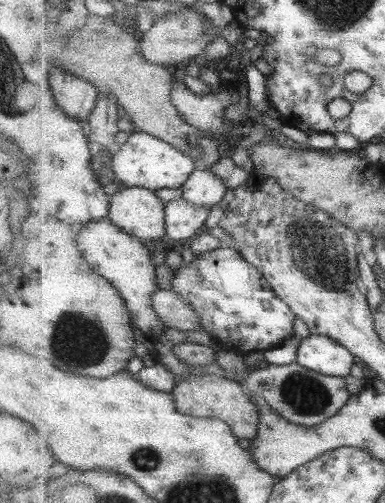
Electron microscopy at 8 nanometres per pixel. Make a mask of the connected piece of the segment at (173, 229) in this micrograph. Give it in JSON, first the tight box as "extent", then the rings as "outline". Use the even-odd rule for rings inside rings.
{"extent":[165,198,211,240],"outline":[[[180,198],[165,204],[166,234],[174,240],[195,238],[207,228],[211,210],[193,206]]]}

